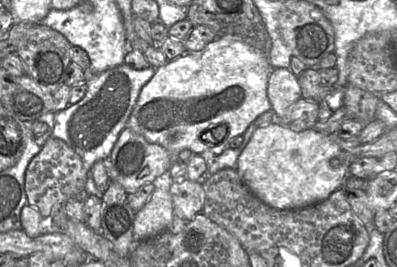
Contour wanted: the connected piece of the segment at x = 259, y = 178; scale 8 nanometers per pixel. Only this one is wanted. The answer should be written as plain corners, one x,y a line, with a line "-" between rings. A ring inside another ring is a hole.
272,123
254,131
238,157
236,170
263,203
278,210
294,210
320,203
343,187
349,164
346,151
331,136
313,128
294,130

